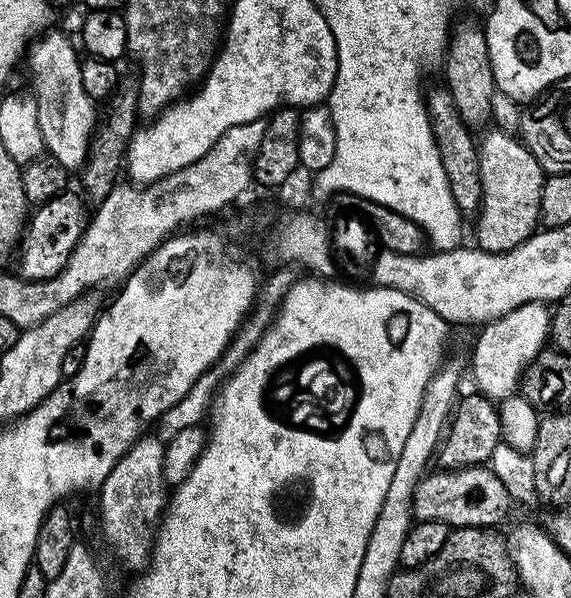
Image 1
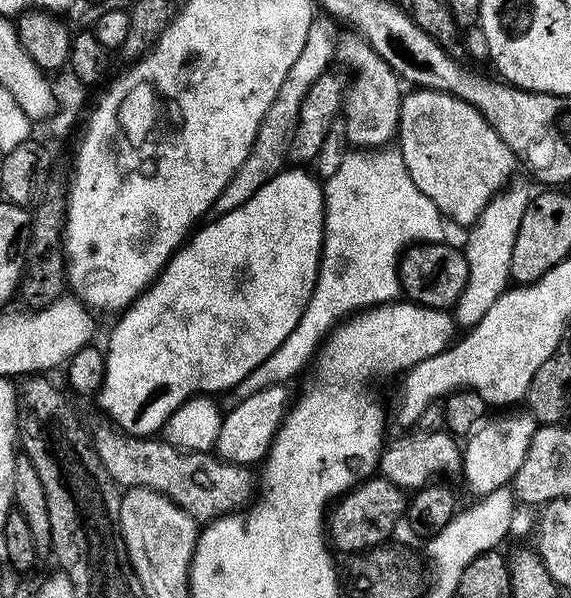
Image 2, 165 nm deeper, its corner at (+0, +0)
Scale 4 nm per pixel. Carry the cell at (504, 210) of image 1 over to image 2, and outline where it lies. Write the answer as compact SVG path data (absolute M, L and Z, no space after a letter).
M416 88L403 93L401 102L400 125L398 133L398 151L406 170L410 174L410 178L414 182L414 186L418 186L418 190L422 190L422 194L426 194L426 198L430 198L430 202L434 202L434 206L438 206L441 216L445 221L456 224L466 224L472 226L476 223L479 216L483 212L483 208L492 200L495 193L500 192L513 179L512 167L517 167L518 161L512 152L506 146L506 142L502 142L502 138L498 138L498 134L486 122L486 118L478 110L474 110L474 106L470 106L466 102L462 102L458 98L454 98L449 92L431 92L429 88Z

